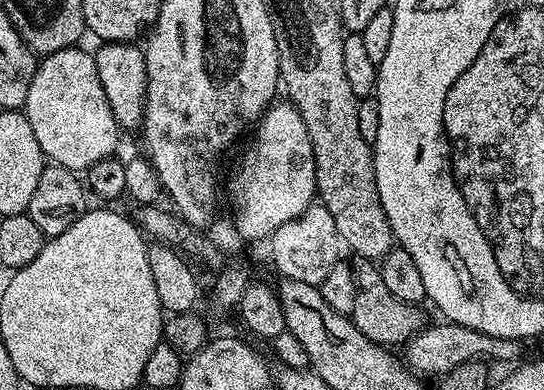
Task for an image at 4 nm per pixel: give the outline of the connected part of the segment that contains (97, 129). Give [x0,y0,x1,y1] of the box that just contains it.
[23,46,119,173]

